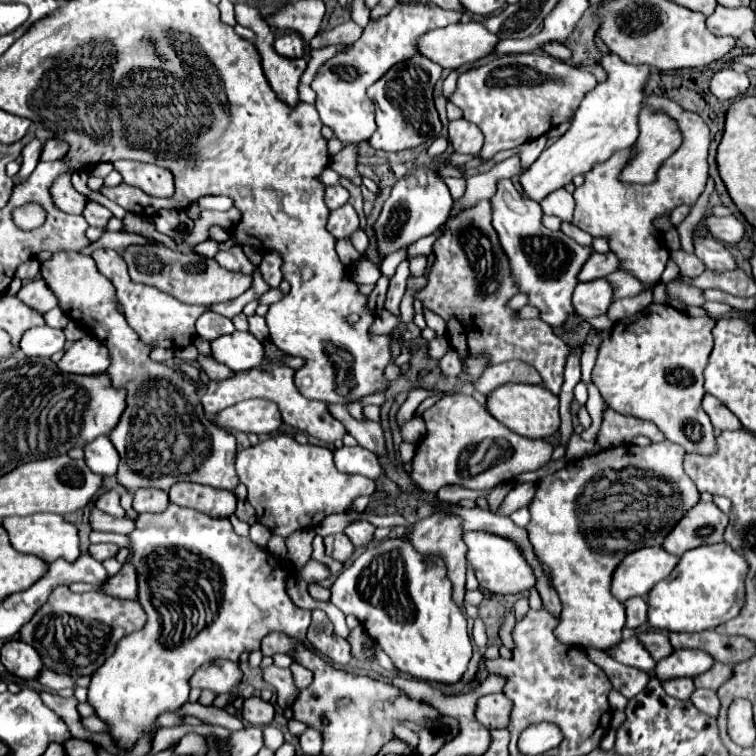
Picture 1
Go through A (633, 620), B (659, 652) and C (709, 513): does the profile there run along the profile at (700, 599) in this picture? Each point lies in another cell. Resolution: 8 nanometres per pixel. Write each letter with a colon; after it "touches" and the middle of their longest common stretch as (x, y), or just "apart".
A: touches (646, 610)
B: touches (661, 631)
C: touches (700, 546)

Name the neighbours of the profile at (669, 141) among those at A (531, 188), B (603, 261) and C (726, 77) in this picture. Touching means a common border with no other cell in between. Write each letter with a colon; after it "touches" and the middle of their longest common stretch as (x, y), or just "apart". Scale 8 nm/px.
A: touches (637, 125)
B: apart
C: apart

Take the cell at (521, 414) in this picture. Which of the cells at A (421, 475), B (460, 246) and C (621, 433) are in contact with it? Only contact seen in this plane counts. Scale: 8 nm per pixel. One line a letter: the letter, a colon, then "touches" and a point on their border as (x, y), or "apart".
A: touches (509, 428)
B: touches (549, 390)
C: apart

